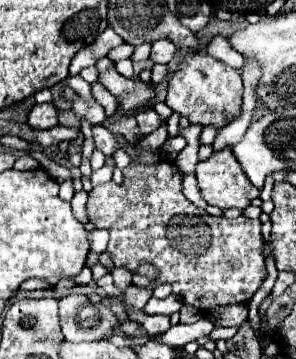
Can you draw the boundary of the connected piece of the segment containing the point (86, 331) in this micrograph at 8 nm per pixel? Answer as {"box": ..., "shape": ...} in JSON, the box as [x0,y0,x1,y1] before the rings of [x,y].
{"box":[60,296,116,342],"shape":[[[66,296],[60,300],[60,328],[68,342],[102,340],[116,330],[112,310],[108,310],[102,302],[90,302],[90,298],[86,296]]]}

